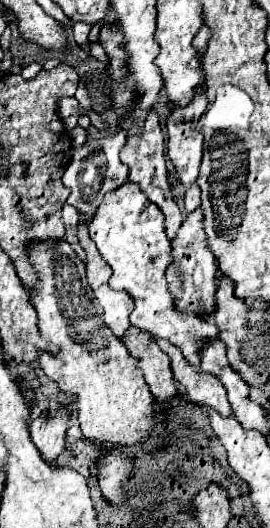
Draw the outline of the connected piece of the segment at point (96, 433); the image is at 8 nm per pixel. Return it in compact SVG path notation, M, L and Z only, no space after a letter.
M50 241L46 243L32 243L30 245L30 263L34 263L34 269L40 277L40 291L32 291L30 299L38 313L38 329L40 335L60 347L58 355L42 353L40 367L52 379L58 383L58 387L76 403L78 407L78 421L82 429L82 439L88 439L106 451L118 449L118 447L134 447L142 445L144 439L150 437L150 431L154 427L154 397L148 391L142 371L138 369L138 361L128 353L124 343L114 337L114 333L106 327L102 319L102 309L96 303L96 297L86 281L86 269L82 261L74 255L70 243L54 245Z

